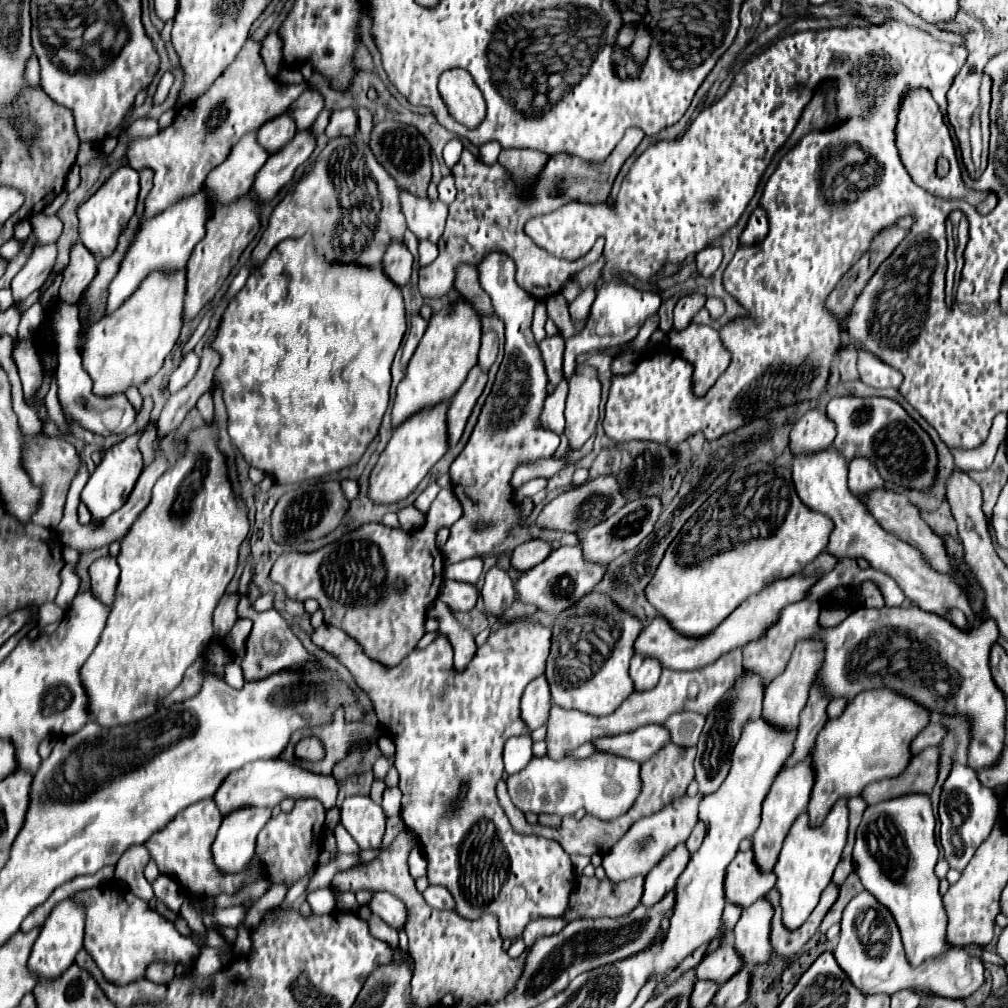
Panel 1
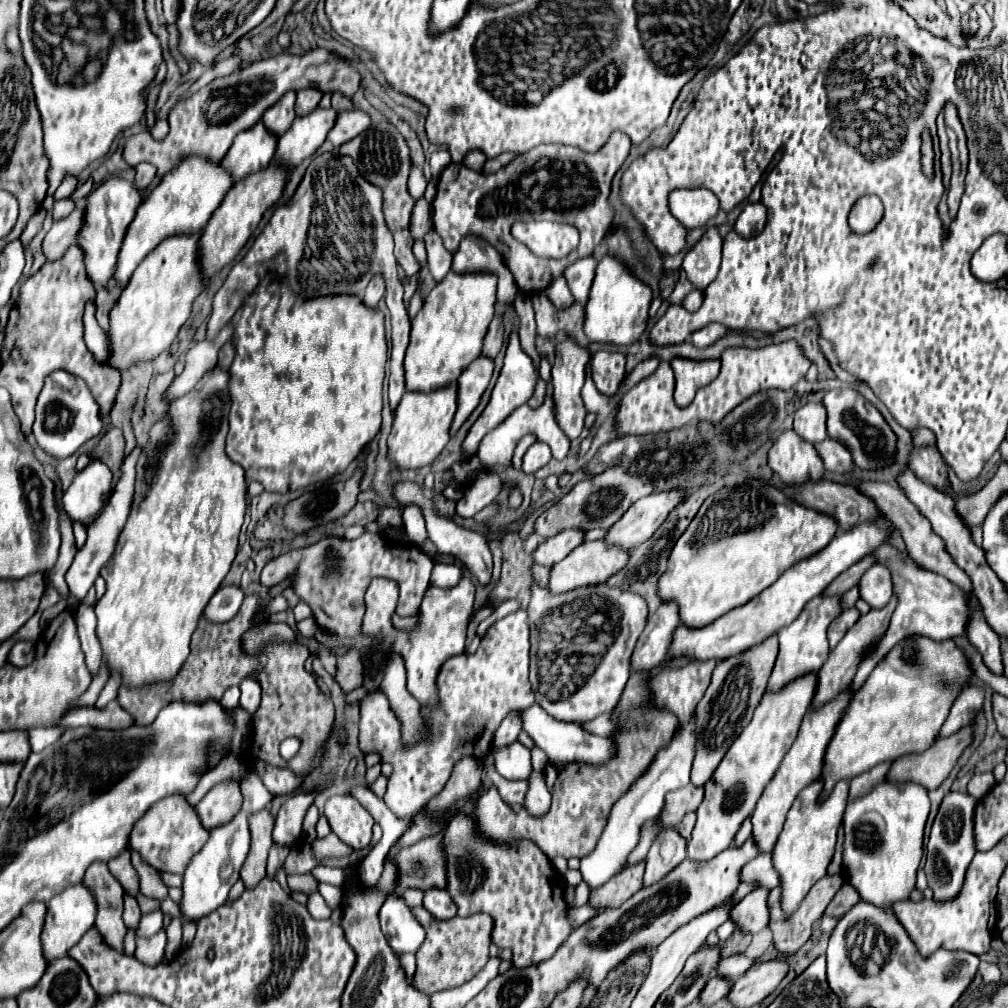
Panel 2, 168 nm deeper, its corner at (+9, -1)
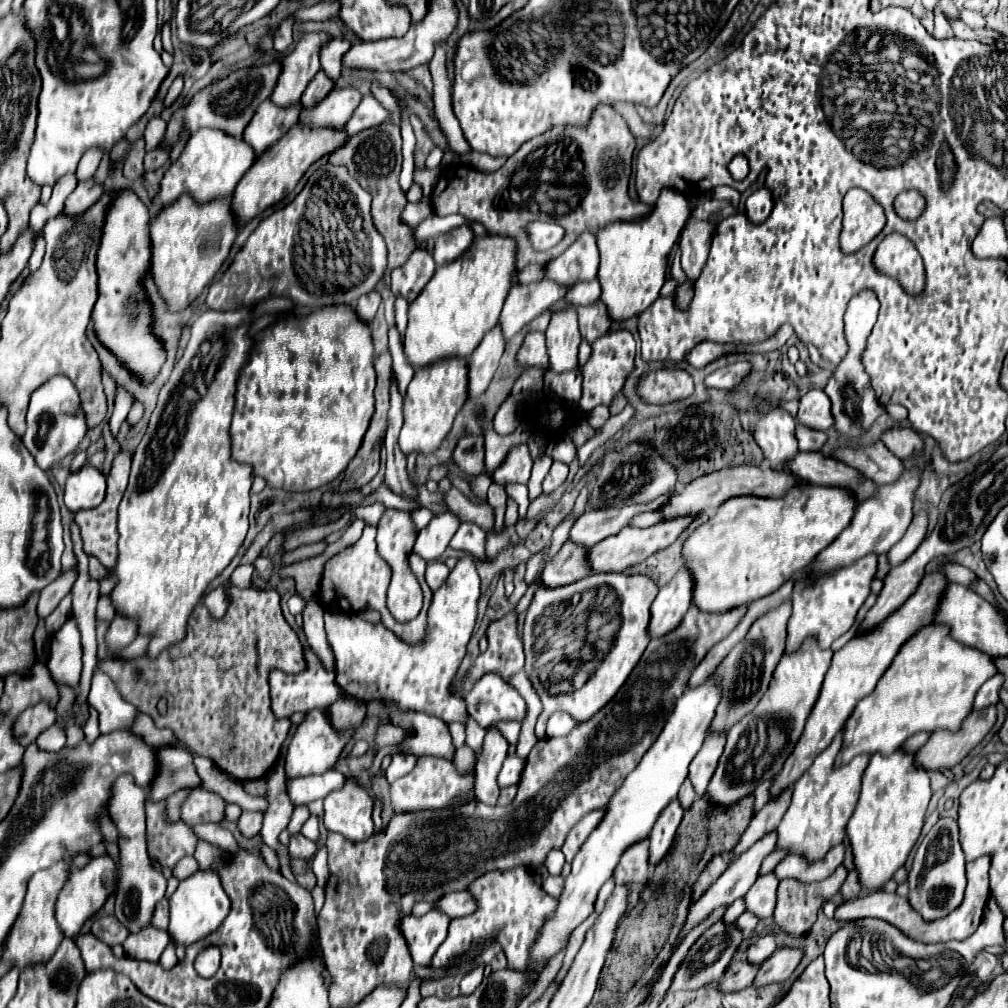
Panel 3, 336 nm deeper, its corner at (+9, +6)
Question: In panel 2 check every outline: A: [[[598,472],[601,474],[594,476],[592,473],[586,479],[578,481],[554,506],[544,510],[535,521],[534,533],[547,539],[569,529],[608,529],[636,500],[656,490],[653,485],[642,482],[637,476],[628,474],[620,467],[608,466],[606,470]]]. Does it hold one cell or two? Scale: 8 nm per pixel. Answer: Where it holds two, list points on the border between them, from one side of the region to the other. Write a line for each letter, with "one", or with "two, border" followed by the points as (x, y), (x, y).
A: one

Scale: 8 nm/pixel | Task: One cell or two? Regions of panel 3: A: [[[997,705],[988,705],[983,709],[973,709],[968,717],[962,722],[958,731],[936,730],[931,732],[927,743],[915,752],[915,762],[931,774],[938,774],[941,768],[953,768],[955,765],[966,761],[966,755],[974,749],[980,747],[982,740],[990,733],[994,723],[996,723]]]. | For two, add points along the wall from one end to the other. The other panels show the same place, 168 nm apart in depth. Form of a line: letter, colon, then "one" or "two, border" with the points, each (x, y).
A: one

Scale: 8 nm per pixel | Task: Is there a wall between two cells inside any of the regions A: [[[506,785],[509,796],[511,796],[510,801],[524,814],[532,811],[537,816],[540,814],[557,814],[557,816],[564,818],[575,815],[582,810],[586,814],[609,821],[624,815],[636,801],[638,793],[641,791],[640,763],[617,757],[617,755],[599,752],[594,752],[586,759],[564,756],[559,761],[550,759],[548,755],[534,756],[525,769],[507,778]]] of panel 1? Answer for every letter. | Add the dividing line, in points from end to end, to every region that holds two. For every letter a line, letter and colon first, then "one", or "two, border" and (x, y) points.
A: one

